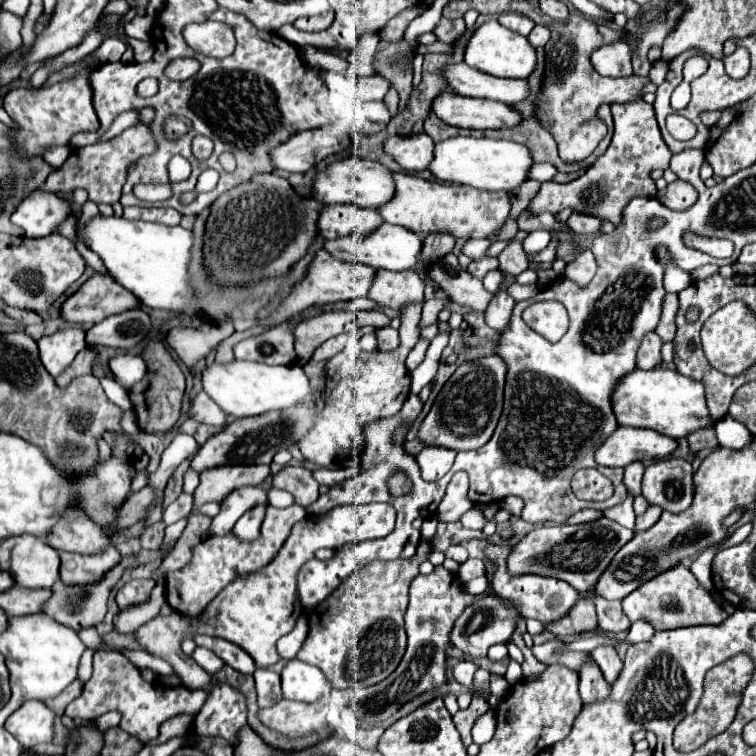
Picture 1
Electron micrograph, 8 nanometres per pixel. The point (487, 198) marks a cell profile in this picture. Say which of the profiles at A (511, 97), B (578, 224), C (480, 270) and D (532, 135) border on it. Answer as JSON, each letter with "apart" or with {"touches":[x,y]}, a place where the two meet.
{"A":"apart","B":"apart","C":"apart","D":"apart"}

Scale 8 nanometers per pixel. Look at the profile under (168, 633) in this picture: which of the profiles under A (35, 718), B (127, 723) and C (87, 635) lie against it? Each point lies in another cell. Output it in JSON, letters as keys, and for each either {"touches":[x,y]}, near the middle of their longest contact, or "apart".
{"A":"apart","B":{"touches":[191,688]},"C":"apart"}

